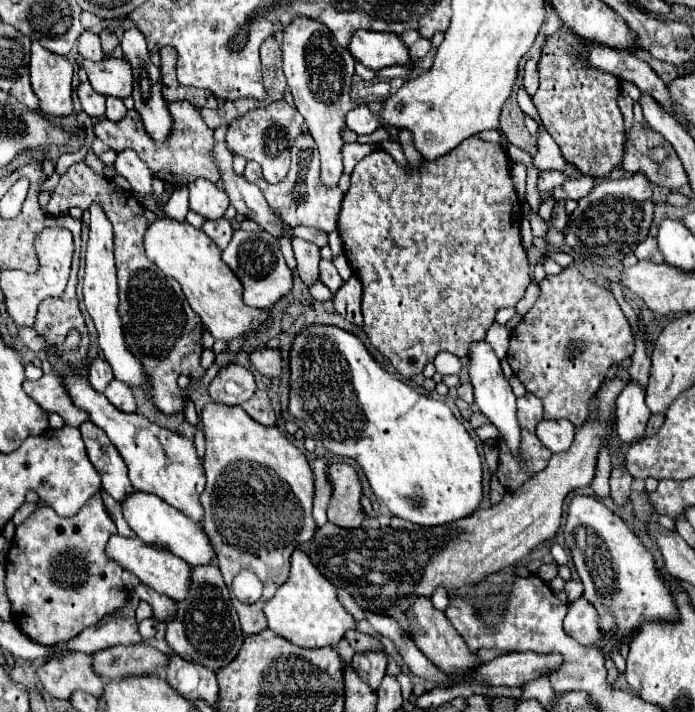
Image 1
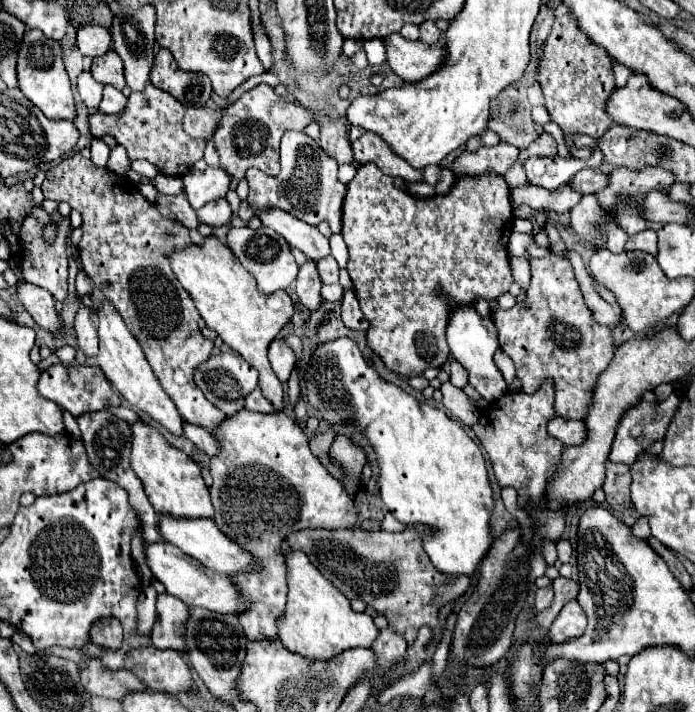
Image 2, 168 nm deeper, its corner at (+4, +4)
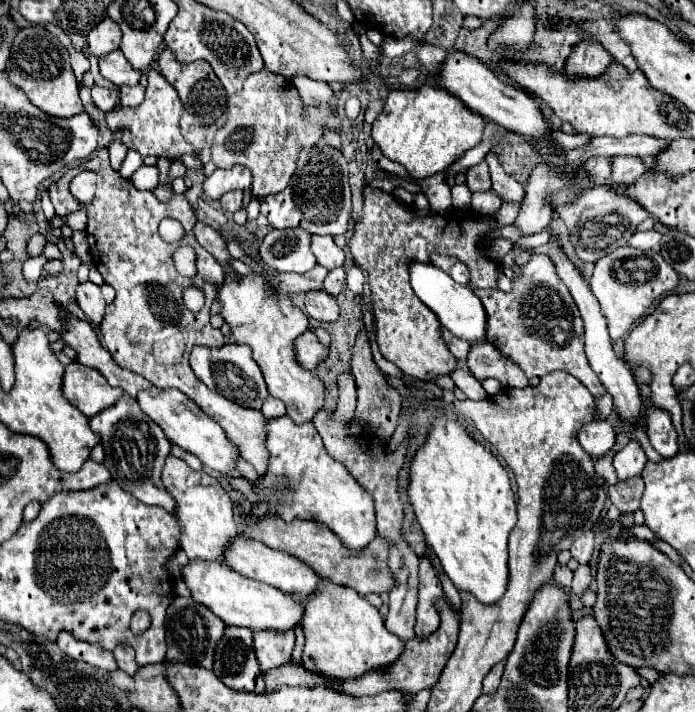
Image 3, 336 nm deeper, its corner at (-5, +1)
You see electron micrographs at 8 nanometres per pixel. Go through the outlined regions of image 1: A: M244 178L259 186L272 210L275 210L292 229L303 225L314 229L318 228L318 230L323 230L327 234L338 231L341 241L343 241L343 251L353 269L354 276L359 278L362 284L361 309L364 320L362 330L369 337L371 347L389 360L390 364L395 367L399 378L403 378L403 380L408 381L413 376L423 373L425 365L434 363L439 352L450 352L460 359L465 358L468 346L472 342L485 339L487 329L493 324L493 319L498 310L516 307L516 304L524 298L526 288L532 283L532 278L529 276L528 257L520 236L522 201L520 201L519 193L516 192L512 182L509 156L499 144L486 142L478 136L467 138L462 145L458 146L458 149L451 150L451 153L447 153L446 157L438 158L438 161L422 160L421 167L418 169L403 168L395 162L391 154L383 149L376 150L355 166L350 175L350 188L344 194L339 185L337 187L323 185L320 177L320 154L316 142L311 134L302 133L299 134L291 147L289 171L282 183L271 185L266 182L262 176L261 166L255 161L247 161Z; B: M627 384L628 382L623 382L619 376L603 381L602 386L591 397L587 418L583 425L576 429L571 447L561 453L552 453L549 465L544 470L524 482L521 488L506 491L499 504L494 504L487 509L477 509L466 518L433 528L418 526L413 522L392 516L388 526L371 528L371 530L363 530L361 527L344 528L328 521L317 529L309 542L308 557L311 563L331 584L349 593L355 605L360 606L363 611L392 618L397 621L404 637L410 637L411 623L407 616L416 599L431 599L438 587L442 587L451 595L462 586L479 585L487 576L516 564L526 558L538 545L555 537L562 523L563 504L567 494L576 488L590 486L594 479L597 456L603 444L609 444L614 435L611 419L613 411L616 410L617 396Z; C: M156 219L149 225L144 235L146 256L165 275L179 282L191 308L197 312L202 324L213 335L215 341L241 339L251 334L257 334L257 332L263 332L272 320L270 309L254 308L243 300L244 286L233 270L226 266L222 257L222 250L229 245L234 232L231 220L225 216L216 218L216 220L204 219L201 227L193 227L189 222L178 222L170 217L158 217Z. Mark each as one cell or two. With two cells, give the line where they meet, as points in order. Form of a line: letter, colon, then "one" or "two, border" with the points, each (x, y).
A: two, border (344, 194), (337, 219), (338, 230)
B: one
C: two, border (199, 228), (211, 239), (221, 250)

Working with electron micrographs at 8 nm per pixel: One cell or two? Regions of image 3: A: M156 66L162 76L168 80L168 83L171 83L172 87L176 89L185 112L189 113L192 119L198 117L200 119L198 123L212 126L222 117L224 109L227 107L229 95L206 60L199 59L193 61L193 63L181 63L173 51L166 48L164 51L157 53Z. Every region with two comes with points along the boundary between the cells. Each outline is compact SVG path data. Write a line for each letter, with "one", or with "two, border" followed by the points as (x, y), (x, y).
A: one

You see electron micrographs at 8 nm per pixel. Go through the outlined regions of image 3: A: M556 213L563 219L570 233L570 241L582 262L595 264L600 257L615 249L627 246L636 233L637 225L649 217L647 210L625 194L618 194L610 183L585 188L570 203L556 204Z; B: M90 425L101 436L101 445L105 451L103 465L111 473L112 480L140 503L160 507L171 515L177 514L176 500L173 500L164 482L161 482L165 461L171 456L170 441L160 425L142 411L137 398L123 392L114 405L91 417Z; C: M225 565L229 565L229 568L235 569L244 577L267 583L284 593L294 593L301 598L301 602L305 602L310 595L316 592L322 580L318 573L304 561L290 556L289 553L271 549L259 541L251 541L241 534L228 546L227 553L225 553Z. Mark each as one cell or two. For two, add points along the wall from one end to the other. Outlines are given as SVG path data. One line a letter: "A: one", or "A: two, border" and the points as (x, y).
A: one
B: one
C: one

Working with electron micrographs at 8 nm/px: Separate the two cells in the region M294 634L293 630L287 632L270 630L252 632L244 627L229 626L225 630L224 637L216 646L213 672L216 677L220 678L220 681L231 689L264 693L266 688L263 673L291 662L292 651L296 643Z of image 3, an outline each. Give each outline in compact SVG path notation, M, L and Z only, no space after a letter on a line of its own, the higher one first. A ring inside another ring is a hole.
M229 626L216 646L213 672L231 689L264 693L265 681L254 653L253 632Z
M261 630L253 632L253 647L261 673L286 665L292 660L296 639L293 630L278 632Z

